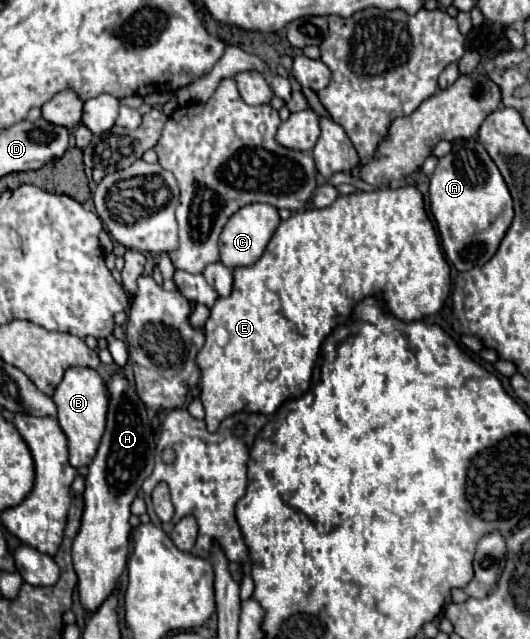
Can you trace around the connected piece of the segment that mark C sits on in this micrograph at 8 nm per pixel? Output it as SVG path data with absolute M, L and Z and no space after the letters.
M266 203L244 205L242 209L238 209L238 213L234 213L234 217L230 217L226 227L222 229L220 261L230 269L256 263L260 259L260 255L264 253L266 243L270 241L270 237L278 225L280 225L280 215L278 215L278 209L274 209L272 205L266 205Z

